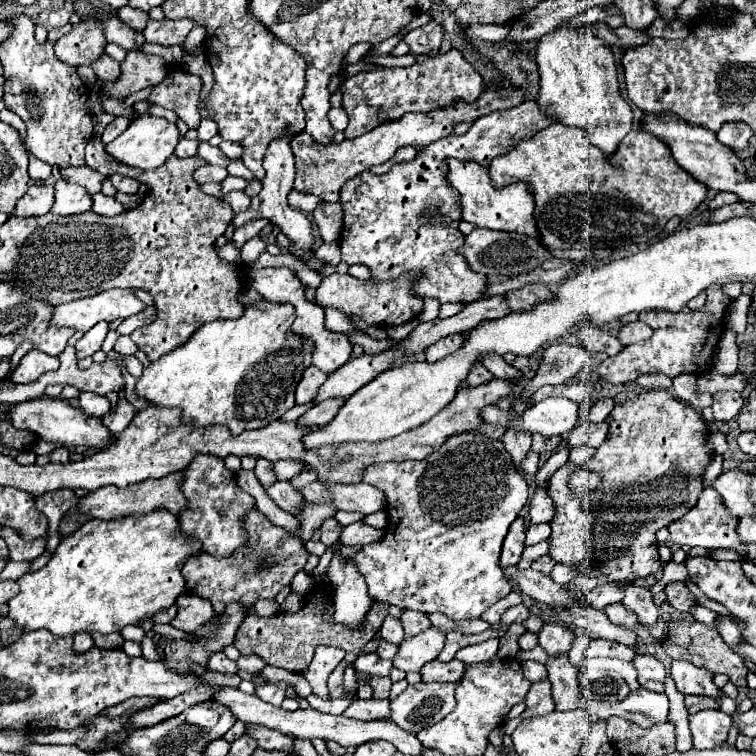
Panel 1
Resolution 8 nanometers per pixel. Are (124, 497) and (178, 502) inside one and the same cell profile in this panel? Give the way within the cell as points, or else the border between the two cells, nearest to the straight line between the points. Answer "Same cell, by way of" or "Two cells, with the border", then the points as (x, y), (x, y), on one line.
Same cell, by way of (148, 504)

